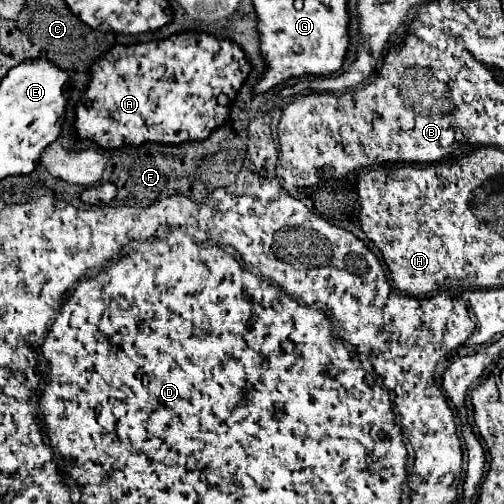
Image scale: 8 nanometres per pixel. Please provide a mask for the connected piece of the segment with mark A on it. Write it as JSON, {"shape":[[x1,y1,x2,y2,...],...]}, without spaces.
{"shape":[[181,32,165,40,115,46,107,56,103,56,103,60,99,60,99,64,95,64,89,92,85,92,83,102,77,104,77,134,79,138,95,140,105,150,129,144,139,146,143,142,181,144,207,140,215,128,229,120,231,104,235,102,243,82,249,78,249,72,251,62,239,44,207,32]]}

